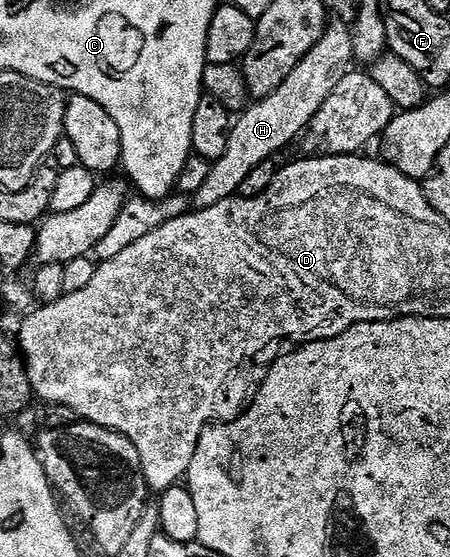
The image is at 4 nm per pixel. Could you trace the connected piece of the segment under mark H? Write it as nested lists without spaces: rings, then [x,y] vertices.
[[[334,19],[325,26],[318,42],[313,43],[309,53],[295,66],[282,85],[270,94],[255,100],[244,109],[232,124],[226,152],[212,163],[210,176],[192,196],[193,208],[200,210],[217,204],[218,201],[233,198],[239,192],[241,183],[250,170],[288,146],[307,130],[313,117],[326,103],[335,86],[348,75],[354,65],[352,33],[344,20]]]

